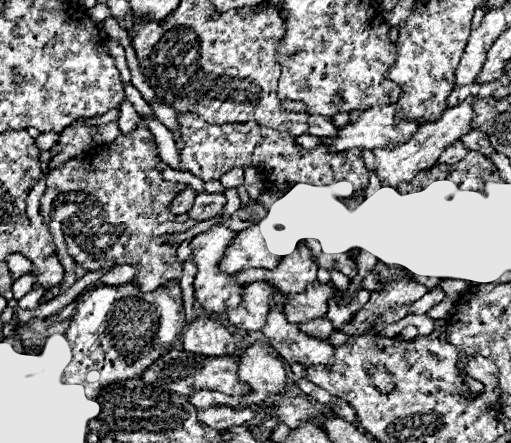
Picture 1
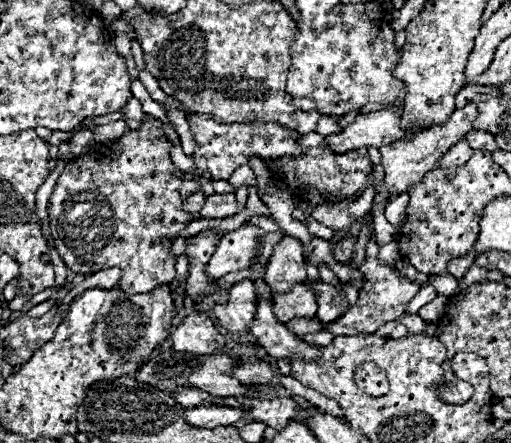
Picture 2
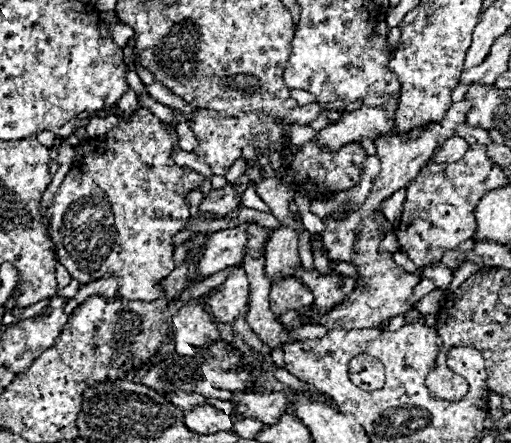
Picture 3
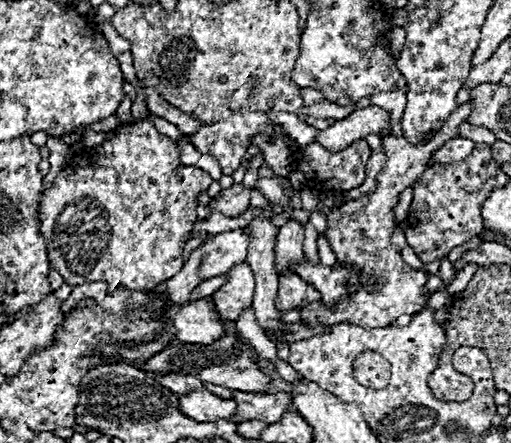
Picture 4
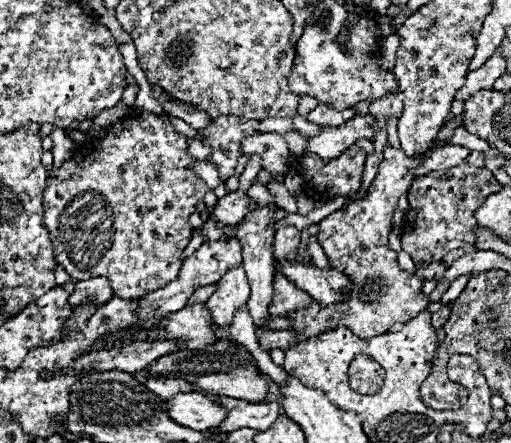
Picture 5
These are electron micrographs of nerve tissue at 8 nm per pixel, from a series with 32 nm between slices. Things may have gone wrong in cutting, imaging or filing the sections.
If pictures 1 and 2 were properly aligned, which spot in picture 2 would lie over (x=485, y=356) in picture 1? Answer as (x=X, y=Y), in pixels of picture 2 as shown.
(x=476, y=357)

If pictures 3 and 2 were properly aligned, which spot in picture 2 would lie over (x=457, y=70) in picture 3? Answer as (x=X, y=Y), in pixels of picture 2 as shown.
(x=460, y=76)

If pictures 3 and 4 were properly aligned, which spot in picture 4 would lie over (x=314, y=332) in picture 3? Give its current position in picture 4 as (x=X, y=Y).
(x=321, y=331)

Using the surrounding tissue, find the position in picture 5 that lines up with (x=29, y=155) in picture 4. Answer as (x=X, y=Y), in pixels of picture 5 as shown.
(x=33, y=148)

